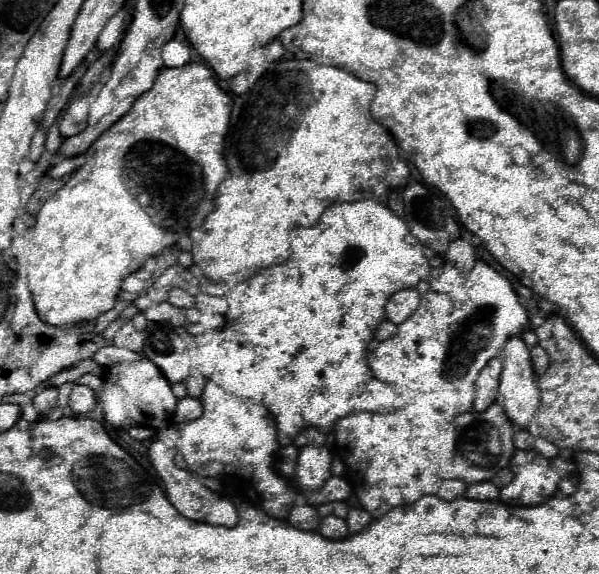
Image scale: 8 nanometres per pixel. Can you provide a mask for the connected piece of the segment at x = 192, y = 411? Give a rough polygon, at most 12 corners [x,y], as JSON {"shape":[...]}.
{"shape":[[195,397],[179,401],[175,421],[199,419],[203,403]]}

